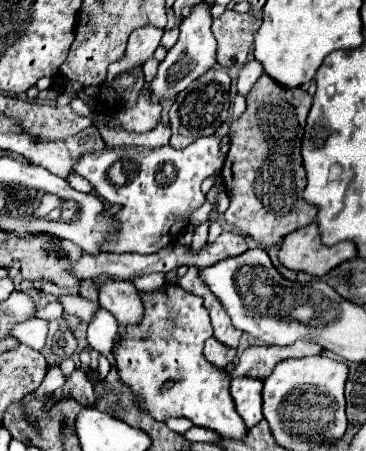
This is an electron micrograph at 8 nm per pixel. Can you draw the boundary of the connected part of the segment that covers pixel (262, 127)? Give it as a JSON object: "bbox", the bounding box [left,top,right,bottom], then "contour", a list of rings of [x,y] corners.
{"bbox":[221,74,317,246],"contour":[[[263,74],[247,96],[247,110],[239,120],[231,122],[231,148],[221,168],[221,180],[231,206],[223,216],[227,224],[239,228],[245,232],[245,236],[253,238],[261,246],[281,244],[287,234],[303,228],[305,224],[311,224],[317,216],[317,208],[303,202],[303,188],[307,186],[307,178],[301,160],[301,136],[309,108],[311,96],[303,88],[283,88],[277,84],[277,80],[271,80],[267,74]]]}

